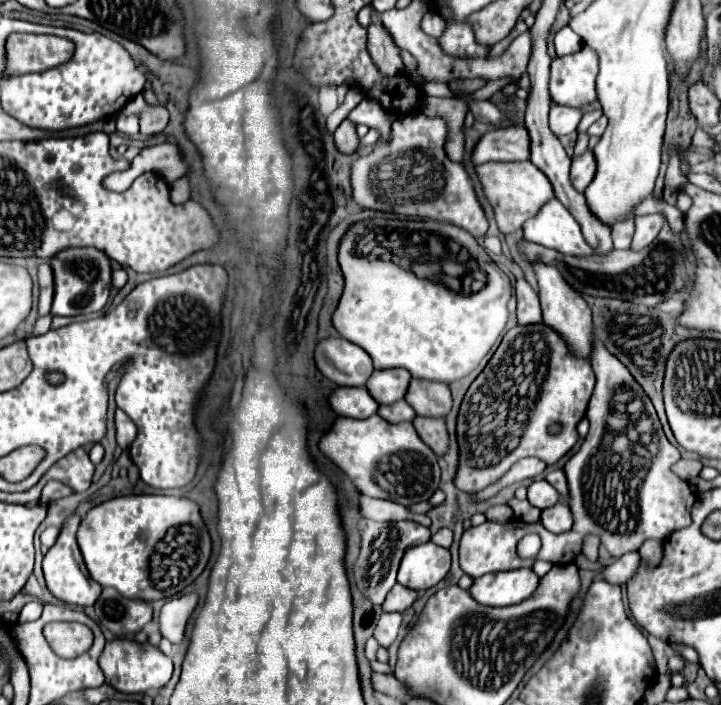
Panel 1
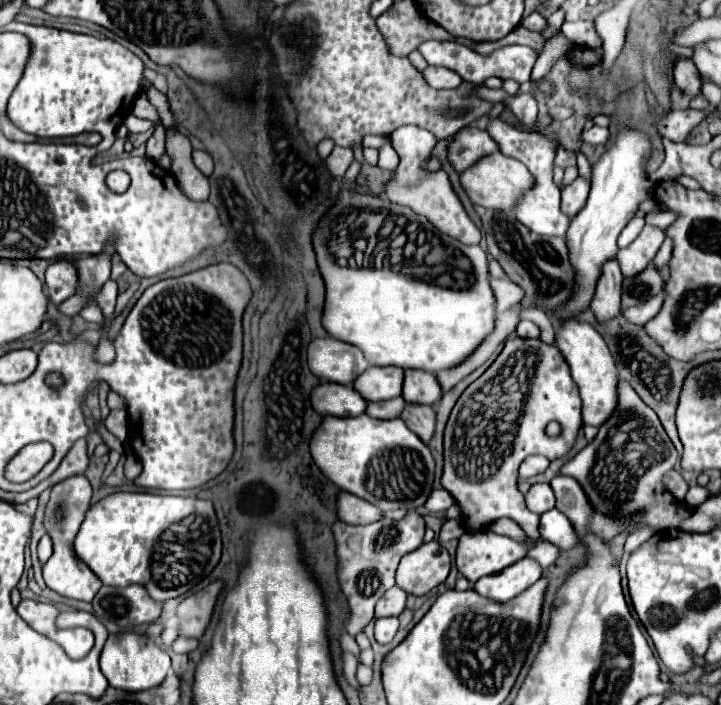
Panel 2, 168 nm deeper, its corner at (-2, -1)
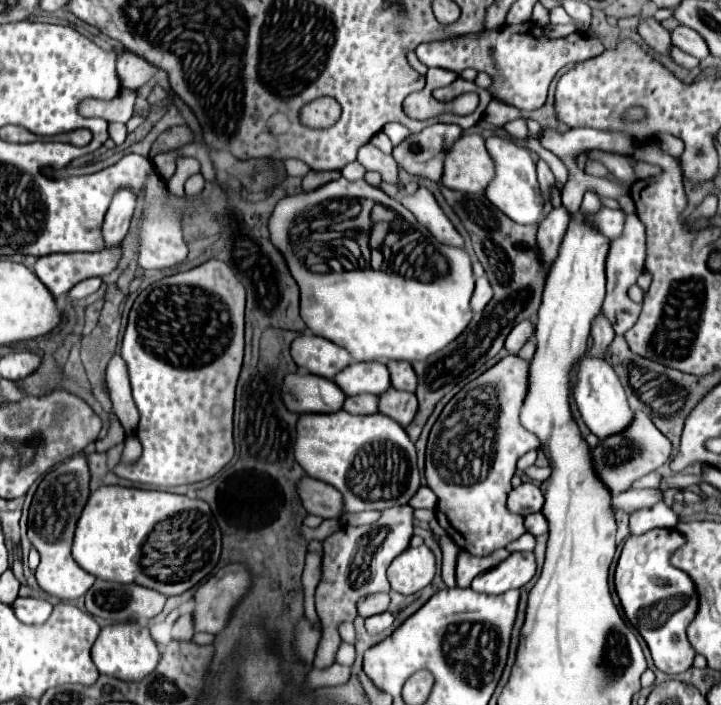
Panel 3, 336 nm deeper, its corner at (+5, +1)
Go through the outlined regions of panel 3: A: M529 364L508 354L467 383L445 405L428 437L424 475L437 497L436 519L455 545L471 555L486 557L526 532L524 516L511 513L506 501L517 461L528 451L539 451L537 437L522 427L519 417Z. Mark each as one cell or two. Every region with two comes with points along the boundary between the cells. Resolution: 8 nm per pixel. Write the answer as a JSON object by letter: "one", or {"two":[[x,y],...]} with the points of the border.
{"A":"one"}

